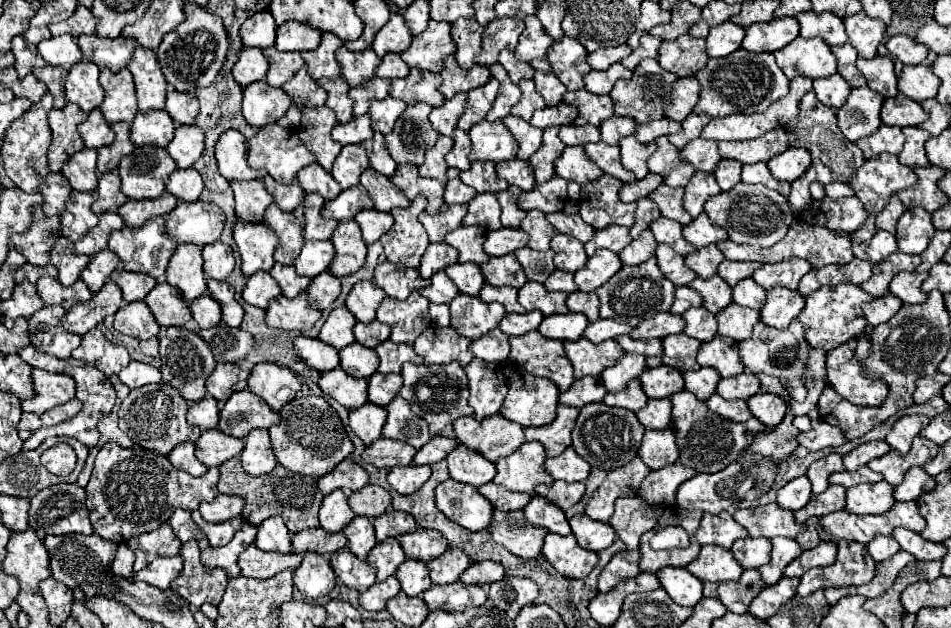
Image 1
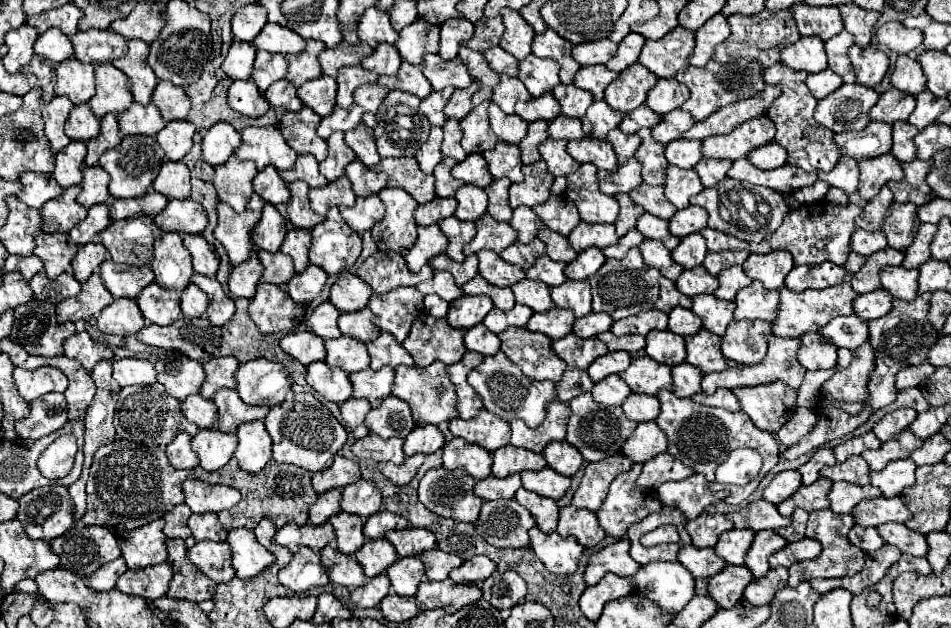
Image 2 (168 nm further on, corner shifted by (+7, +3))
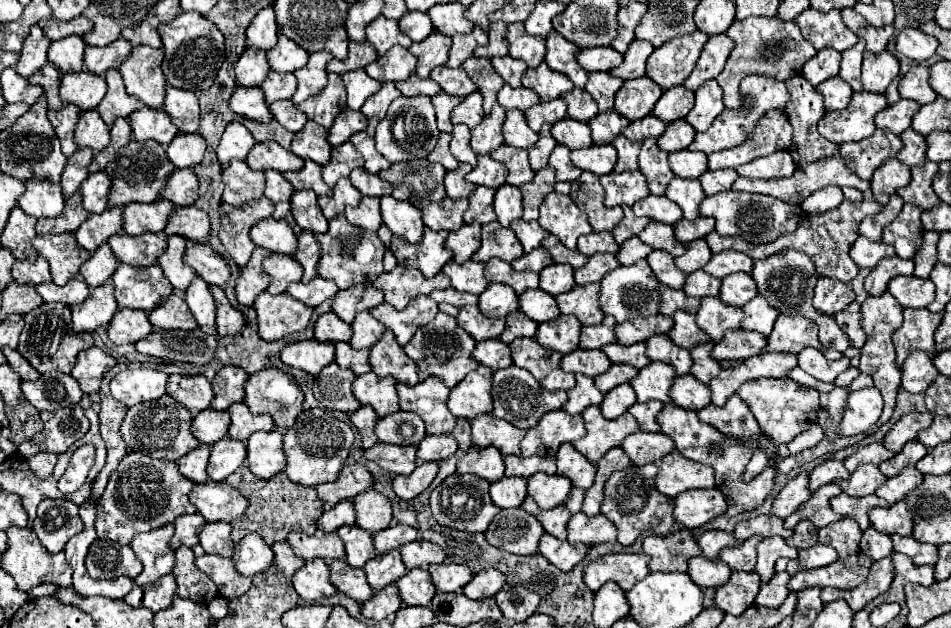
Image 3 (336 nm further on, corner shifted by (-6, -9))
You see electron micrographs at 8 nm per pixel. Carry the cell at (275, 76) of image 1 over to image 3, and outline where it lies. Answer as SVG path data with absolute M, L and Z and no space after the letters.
M268 72L268 78L260 84L262 92L266 94L266 104L272 104L276 100L290 98L296 92L296 76L292 72Z

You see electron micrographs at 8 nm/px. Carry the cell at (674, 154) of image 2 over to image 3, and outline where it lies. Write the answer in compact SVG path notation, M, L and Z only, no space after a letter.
M680 150L670 154L668 164L672 172L680 178L700 178L706 168L706 154L704 152L690 152L690 150Z

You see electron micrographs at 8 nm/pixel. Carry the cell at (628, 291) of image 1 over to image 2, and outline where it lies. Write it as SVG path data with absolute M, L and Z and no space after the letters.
M631 248L623 260L607 258L607 262L599 268L599 272L589 278L593 310L607 312L609 316L613 316L613 320L621 320L621 318L651 310L659 298L657 278L659 278L659 272L655 268L649 268L643 262L639 248Z

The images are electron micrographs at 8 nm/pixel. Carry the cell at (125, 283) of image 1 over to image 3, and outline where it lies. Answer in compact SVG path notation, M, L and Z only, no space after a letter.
M120 264L112 274L114 296L120 308L154 310L162 304L166 296L172 294L172 286L162 274L160 266L152 268L128 268Z

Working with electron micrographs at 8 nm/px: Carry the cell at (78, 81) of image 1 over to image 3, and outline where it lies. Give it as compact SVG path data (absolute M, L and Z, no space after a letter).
M92 72L64 74L60 84L60 96L68 104L76 104L80 110L94 110L106 94L106 80Z

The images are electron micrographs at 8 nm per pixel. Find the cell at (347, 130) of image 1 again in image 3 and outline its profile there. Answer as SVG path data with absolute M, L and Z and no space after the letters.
M350 108L340 112L340 116L336 116L334 126L330 128L330 134L328 134L330 146L344 144L346 140L350 140L352 134L356 134L360 130L366 130L366 124L368 124L368 120L362 112L352 112Z

